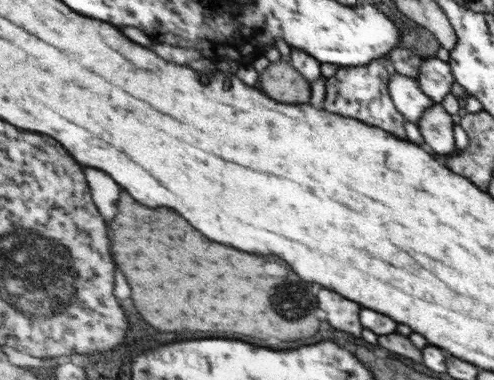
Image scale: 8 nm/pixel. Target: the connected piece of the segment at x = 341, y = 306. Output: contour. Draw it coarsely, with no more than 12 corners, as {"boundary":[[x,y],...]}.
{"boundary":[[318,291],[318,309],[344,333],[360,335],[358,305]]}

